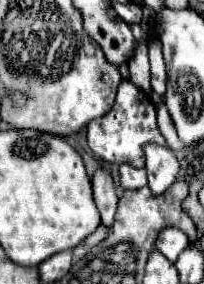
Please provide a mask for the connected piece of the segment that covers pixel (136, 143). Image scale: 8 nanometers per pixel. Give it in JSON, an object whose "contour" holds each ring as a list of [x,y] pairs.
{"contour":[[[123,78],[111,112],[107,112],[101,118],[95,118],[87,126],[87,142],[89,142],[91,152],[107,164],[131,164],[135,168],[145,168],[143,148],[151,142],[163,146],[165,138],[159,132],[157,108],[151,102],[151,98],[145,92],[141,92],[131,80]]]}

